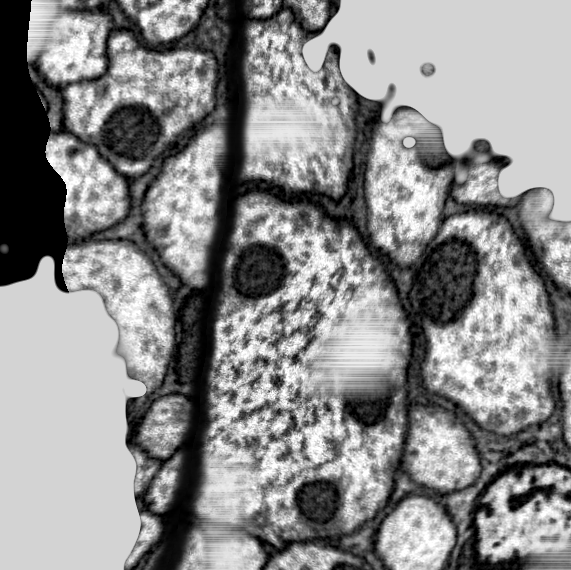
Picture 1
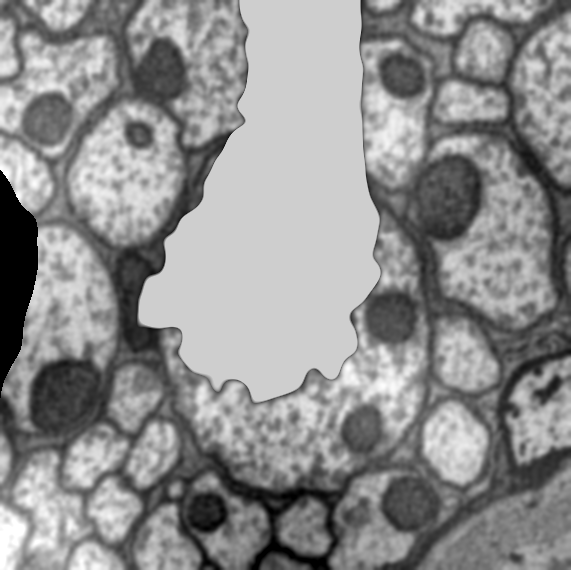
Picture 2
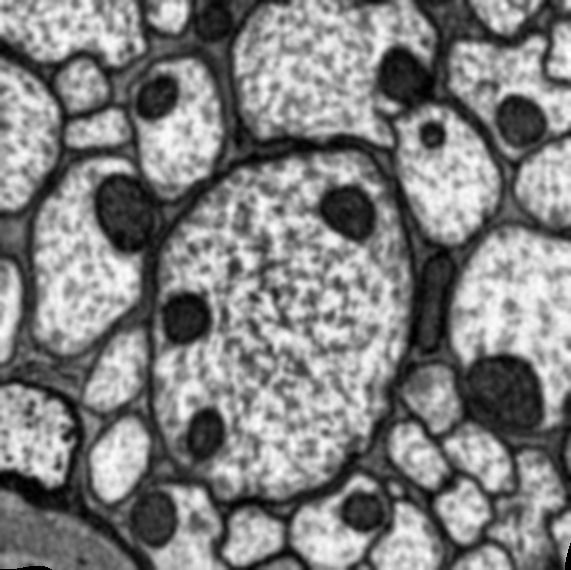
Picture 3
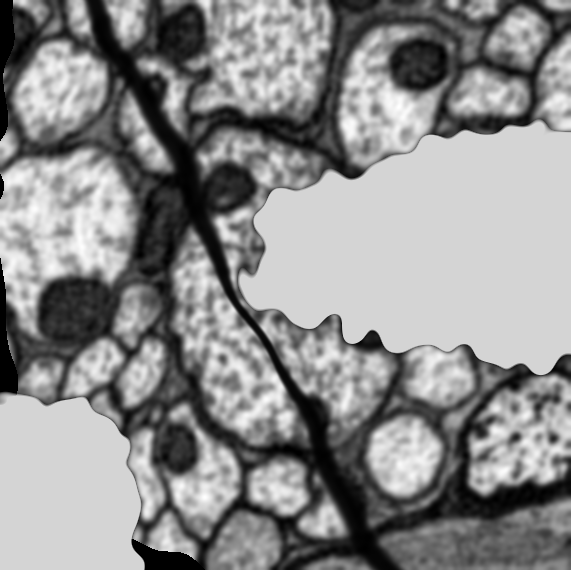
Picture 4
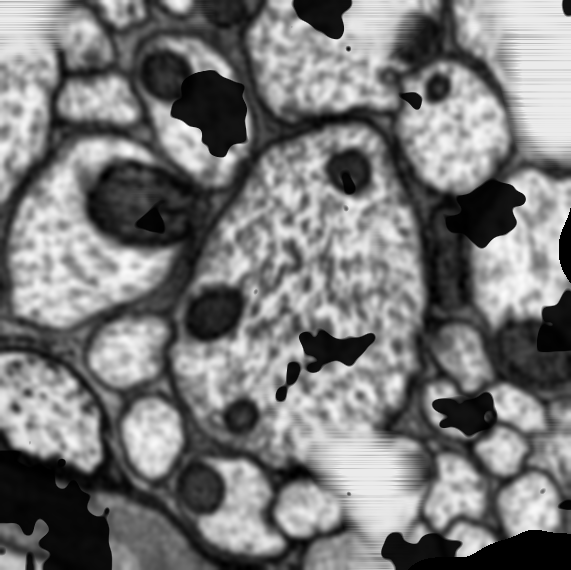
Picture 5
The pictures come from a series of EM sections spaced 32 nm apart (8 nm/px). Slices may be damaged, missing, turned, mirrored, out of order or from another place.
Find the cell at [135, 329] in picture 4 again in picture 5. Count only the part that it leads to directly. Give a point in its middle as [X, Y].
[460, 353]

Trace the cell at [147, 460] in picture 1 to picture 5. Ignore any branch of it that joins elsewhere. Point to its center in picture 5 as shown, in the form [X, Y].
[508, 403]

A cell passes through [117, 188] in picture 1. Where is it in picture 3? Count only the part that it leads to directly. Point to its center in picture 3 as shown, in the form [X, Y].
[566, 180]

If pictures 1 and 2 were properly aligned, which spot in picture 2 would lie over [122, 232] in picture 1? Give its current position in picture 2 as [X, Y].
[53, 210]

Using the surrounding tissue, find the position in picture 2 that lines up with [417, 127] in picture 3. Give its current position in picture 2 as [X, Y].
[155, 128]

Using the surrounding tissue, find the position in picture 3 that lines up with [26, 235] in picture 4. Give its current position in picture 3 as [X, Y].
[545, 313]

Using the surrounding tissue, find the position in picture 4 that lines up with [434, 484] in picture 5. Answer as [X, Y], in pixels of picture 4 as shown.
[155, 468]

